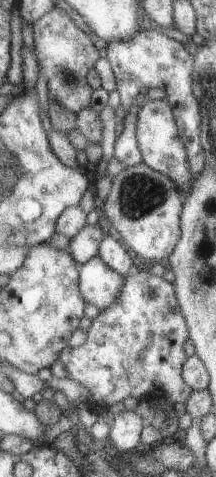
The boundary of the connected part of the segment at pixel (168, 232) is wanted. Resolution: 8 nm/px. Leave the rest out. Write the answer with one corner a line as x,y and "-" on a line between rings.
140,161
134,166
124,167
113,176
111,190
102,205
111,223
110,226
114,227
114,230
120,234
120,241
124,246
131,248
145,261
150,260
160,263
162,258
166,258
174,250
176,241
180,236
179,216
183,197
172,179

